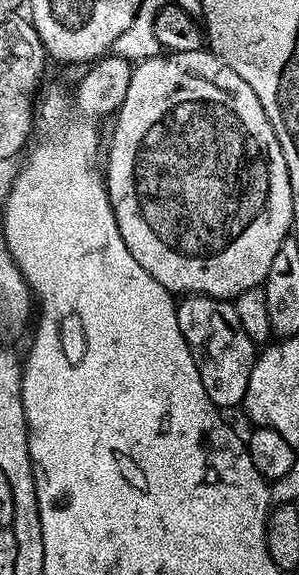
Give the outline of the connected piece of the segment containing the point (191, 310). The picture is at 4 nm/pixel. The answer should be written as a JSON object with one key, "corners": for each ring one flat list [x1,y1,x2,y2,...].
{"corners":[[189,295,178,304,177,318,179,331,183,331,183,339,187,339,187,347,195,359,195,367,199,367,199,379,203,379,203,388,207,391,207,395,211,395,211,403,215,403,222,411,230,411,229,409,235,408,236,405,238,408,247,395,247,379,251,379,255,346,247,331,243,331,243,326,239,324,239,315,235,315,232,300]]}

